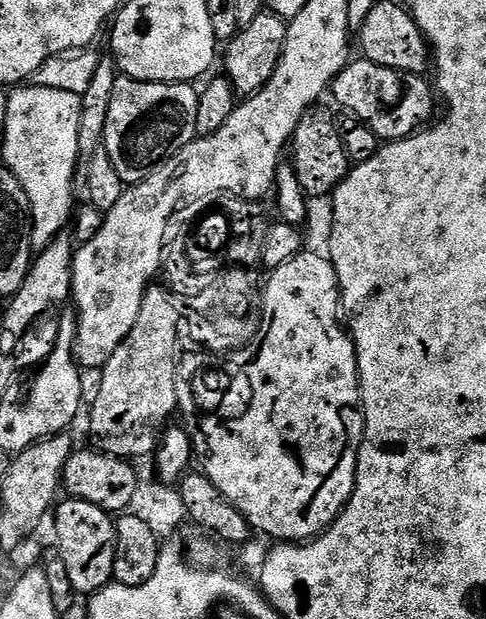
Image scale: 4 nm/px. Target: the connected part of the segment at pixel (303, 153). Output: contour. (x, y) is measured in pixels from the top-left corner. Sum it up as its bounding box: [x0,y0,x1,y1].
[290,103,350,198]

